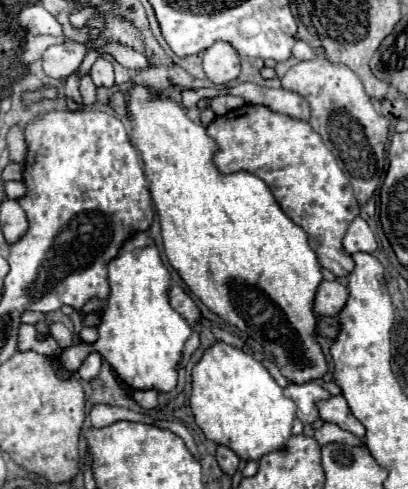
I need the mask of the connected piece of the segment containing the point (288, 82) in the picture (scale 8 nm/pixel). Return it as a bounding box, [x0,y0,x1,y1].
[282,57,388,205]

